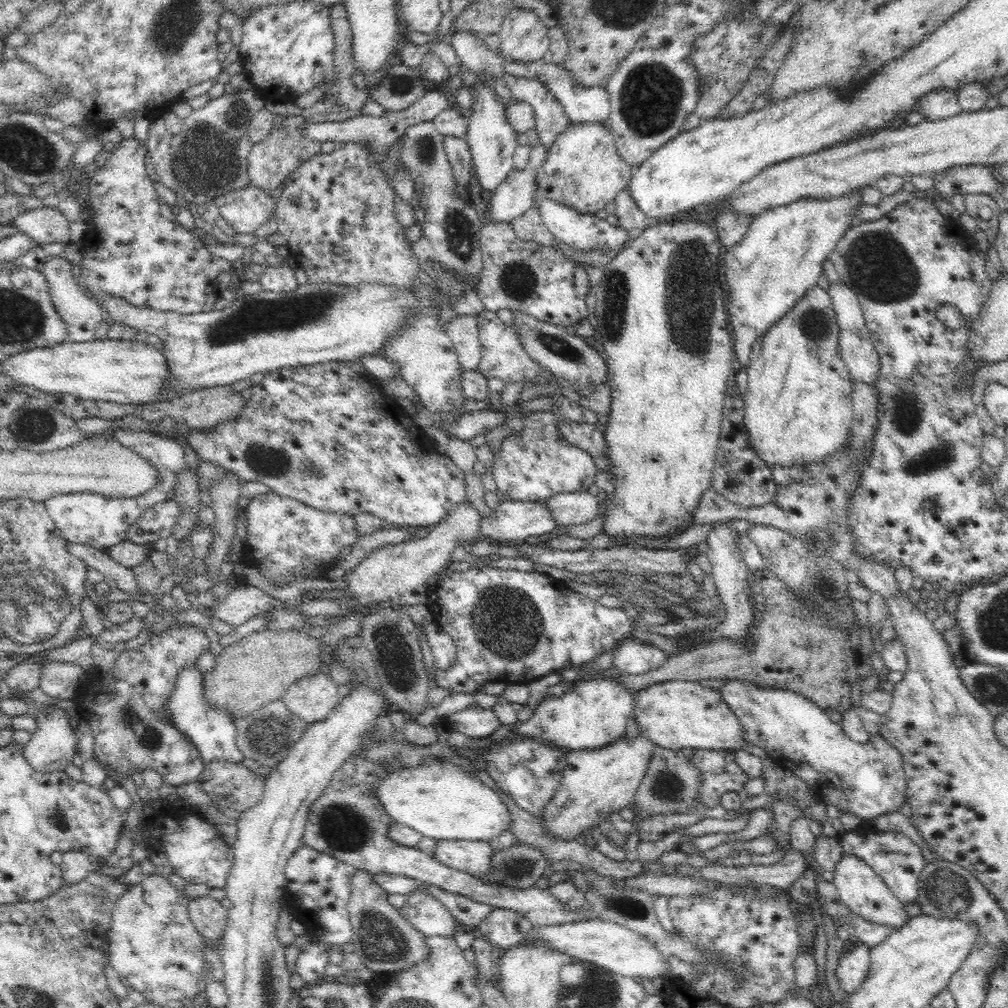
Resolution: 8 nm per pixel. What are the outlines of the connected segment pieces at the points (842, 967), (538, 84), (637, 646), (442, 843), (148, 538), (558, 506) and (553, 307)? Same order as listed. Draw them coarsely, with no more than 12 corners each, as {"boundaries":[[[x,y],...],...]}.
{"boundaries":[[[850,947],[836,976],[847,994],[855,993],[872,968],[871,948]],[[504,75],[513,103],[532,106],[540,145],[570,126],[540,79]],[[623,639],[612,671],[644,674],[668,654],[650,643]],[[440,840],[433,856],[474,877],[492,874],[488,842]],[[179,502],[151,506],[128,527],[126,540],[140,545],[172,534]],[[588,491],[547,500],[557,524],[584,524],[599,513]],[[484,222],[475,292],[561,327],[586,319],[588,275]]]}

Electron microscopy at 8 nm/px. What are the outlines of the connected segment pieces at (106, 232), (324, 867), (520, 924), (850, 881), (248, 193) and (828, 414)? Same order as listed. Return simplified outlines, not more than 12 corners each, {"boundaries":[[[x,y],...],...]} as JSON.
{"boundaries":[[[138,139],[89,178],[78,286],[214,310],[233,264],[165,219]],[[302,845],[288,860],[288,905],[312,942],[296,972],[325,975],[352,938],[352,870]],[[495,909],[477,934],[505,950],[523,942],[533,924],[519,912]],[[844,853],[833,871],[851,912],[898,929],[910,918],[882,878]],[[262,188],[215,198],[238,234],[274,218],[277,198]],[[825,283],[753,346],[744,425],[768,466],[847,442],[853,382]]]}

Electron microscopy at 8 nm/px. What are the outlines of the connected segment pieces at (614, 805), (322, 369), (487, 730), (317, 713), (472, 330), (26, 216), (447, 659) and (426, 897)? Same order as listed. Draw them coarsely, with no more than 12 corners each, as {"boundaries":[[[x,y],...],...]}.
{"boundaries":[[[655,742],[566,751],[542,827],[571,840],[629,807]],[[341,361],[266,374],[198,458],[433,527],[466,475]],[[478,704],[445,717],[450,731],[470,738],[501,726],[492,707]],[[310,674],[284,690],[287,709],[304,722],[326,718],[339,686]],[[476,317],[447,324],[462,371],[478,370],[482,348]],[[57,208],[24,211],[12,223],[37,244],[71,243]],[[435,621],[423,628],[444,672],[457,661],[453,638]],[[412,892],[400,915],[425,937],[460,924],[436,898]]]}

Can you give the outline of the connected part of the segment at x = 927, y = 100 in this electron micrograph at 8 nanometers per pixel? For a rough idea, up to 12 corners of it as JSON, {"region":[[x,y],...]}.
{"region":[[928,90],[914,104],[924,121],[962,112],[956,93]]}

